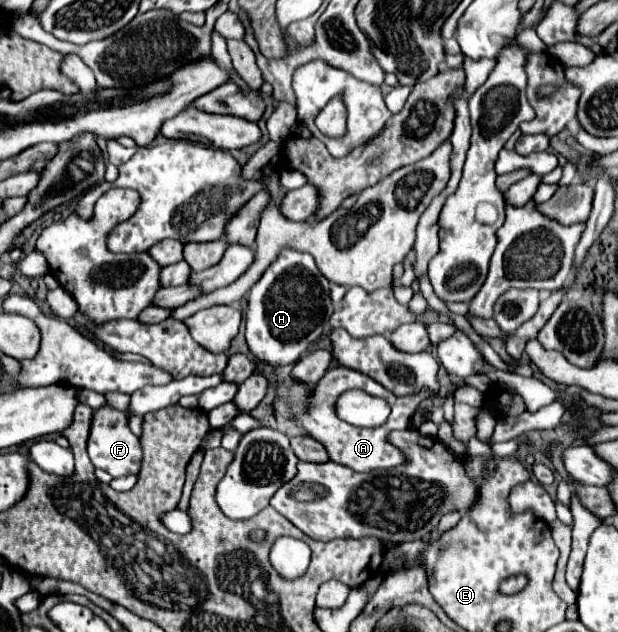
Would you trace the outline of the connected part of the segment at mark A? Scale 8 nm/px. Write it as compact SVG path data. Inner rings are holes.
M335 366L335 368L327 370L325 376L315 384L309 410L307 410L307 414L303 414L301 424L315 440L319 440L327 448L329 460L333 460L333 462L345 464L345 466L349 466L349 468L353 468L357 472L371 472L375 468L393 468L393 466L405 464L405 456L401 456L401 450L397 450L393 444L387 442L387 434L391 430L409 428L411 416L415 414L419 402L425 400L427 396L431 396L431 394L425 390L425 392L415 394L415 396L397 398L395 394L387 392L387 388L375 384L375 380L367 380L367 376L363 376L361 372L351 372L351 368ZM351 388L359 388L359 390L365 390L367 394L371 394L371 396L385 398L389 402L389 406L391 406L389 420L379 428L357 428L357 426L351 426L351 424L343 422L341 418L337 418L337 414L333 410L333 404L335 404L335 400L337 400L337 396L341 392L351 390Z

